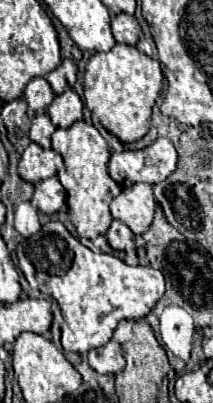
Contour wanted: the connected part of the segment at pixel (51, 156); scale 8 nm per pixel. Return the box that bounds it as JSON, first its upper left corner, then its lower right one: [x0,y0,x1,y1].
[19,143,63,183]

